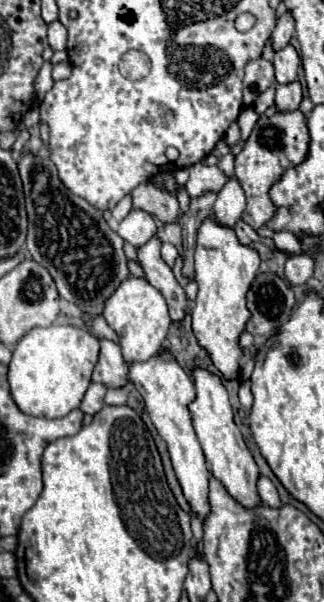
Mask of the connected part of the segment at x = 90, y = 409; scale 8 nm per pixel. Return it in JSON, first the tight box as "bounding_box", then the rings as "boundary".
{"bounding_box":[79,384,107,414],"boundary":[[[91,384],[79,404],[79,410],[83,414],[95,414],[97,410],[101,410],[103,406],[103,396],[107,392],[107,386],[105,384]]]}

